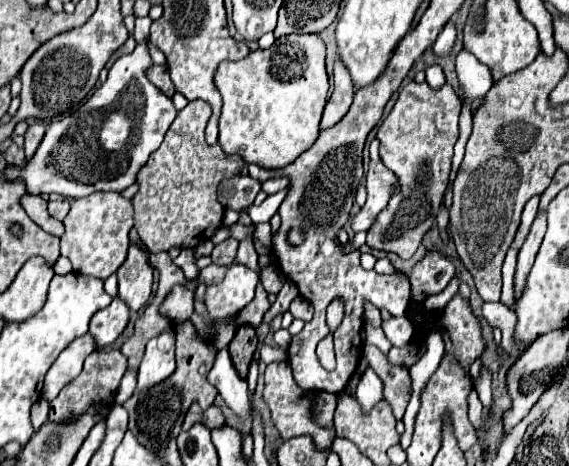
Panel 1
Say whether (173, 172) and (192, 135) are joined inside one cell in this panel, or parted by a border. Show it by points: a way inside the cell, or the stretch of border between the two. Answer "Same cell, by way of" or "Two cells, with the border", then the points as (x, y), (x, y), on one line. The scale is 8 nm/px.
Same cell, by way of (178, 172)

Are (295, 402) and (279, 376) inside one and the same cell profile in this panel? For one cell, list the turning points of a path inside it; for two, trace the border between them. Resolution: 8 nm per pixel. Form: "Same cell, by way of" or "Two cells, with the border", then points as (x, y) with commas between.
Same cell, by way of (286, 388)

